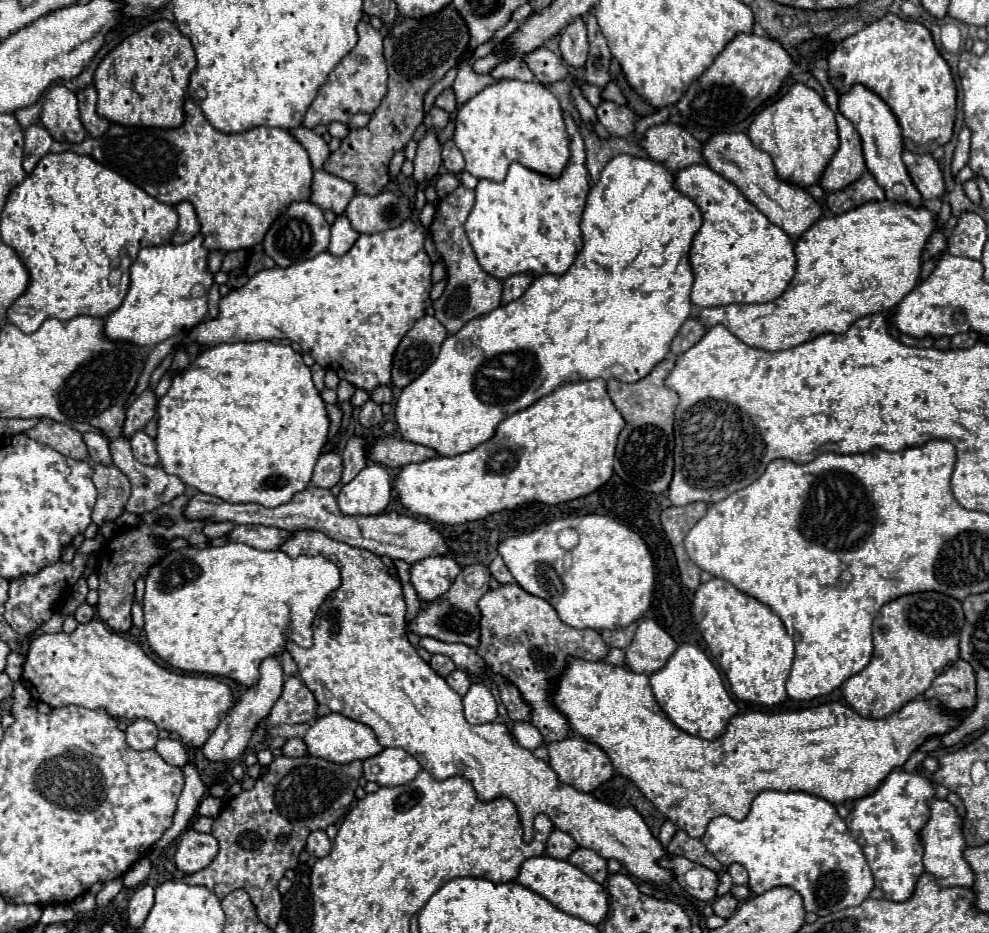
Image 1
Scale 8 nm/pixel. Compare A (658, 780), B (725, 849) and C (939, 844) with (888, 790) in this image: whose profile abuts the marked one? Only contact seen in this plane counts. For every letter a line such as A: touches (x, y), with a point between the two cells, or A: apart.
A: touches (877, 786)
B: touches (861, 850)
C: touches (921, 829)

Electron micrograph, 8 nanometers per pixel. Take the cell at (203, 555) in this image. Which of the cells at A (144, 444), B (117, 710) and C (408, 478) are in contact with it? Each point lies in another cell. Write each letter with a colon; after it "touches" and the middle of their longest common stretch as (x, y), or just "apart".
A: apart
B: touches (204, 674)
C: apart

